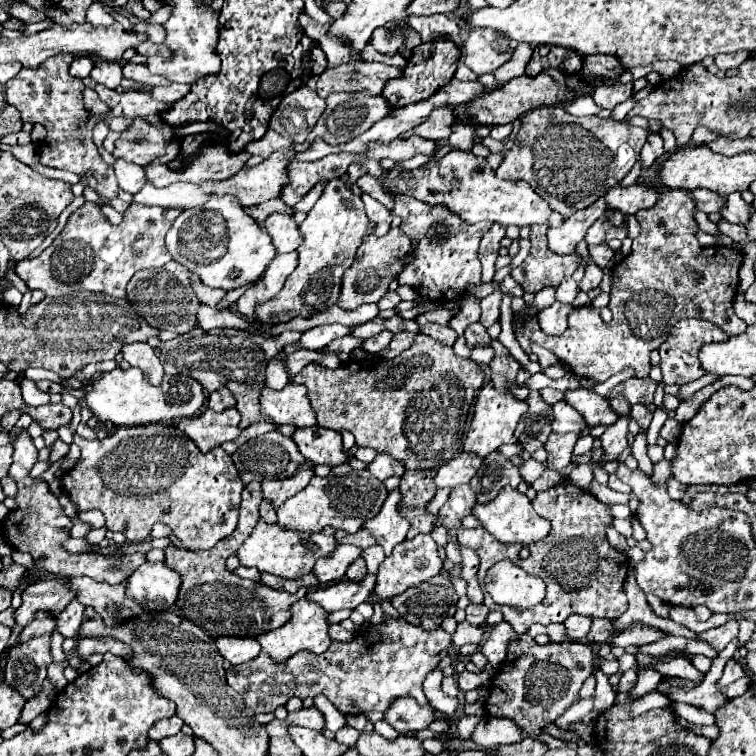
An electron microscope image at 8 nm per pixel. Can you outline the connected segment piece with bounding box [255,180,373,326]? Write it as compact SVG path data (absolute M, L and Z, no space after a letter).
M331 180L331 184L325 186L317 204L309 210L307 218L299 224L305 242L297 248L299 264L295 272L287 278L285 286L275 298L255 308L257 320L265 326L271 326L277 322L289 322L295 316L311 318L337 304L341 292L341 278L345 270L355 262L357 248L363 236L371 234L371 228L373 224L365 216L361 198L355 196L351 188L341 180Z

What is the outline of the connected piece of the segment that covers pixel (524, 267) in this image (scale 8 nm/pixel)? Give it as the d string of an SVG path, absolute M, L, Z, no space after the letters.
M531 226L531 252L525 262L513 268L511 276L525 288L525 292L539 292L545 286L559 284L565 276L571 276L579 266L577 254L559 256L548 248L546 237L548 226Z

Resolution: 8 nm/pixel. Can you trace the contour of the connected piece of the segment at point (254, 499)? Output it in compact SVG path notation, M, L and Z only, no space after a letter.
M247 484L241 492L241 508L239 508L239 524L227 540L221 540L215 548L193 552L179 548L177 544L169 544L165 548L165 564L181 574L179 598L175 602L177 610L203 630L215 632L217 636L259 636L283 626L289 618L289 606L295 600L301 600L307 594L307 588L299 588L295 594L285 590L267 588L261 582L239 578L237 574L225 568L225 560L239 550L245 538L251 534L251 528L259 522L259 484Z

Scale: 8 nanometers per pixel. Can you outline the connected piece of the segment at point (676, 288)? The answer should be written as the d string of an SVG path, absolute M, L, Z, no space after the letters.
M677 188L677 190L665 190L661 192L661 198L653 208L639 210L635 216L641 224L641 234L633 240L633 252L623 258L613 268L613 286L611 286L611 302L609 310L613 312L611 322L603 322L599 312L593 306L573 308L569 314L569 330L565 330L561 336L549 336L541 330L537 316L529 316L525 320L515 318L513 332L525 354L531 354L531 342L551 350L567 370L571 370L579 378L593 378L595 382L605 382L609 376L623 372L631 368L635 372L635 378L649 376L649 354L651 350L657 350L665 340L669 330L681 320L681 318L703 318L719 324L729 336L737 336L747 330L747 324L743 320L737 320L737 314L733 312L733 296L737 292L737 272L743 264L743 252L733 248L701 248L697 242L697 220L693 214L697 212L695 200L691 198L691 190Z

